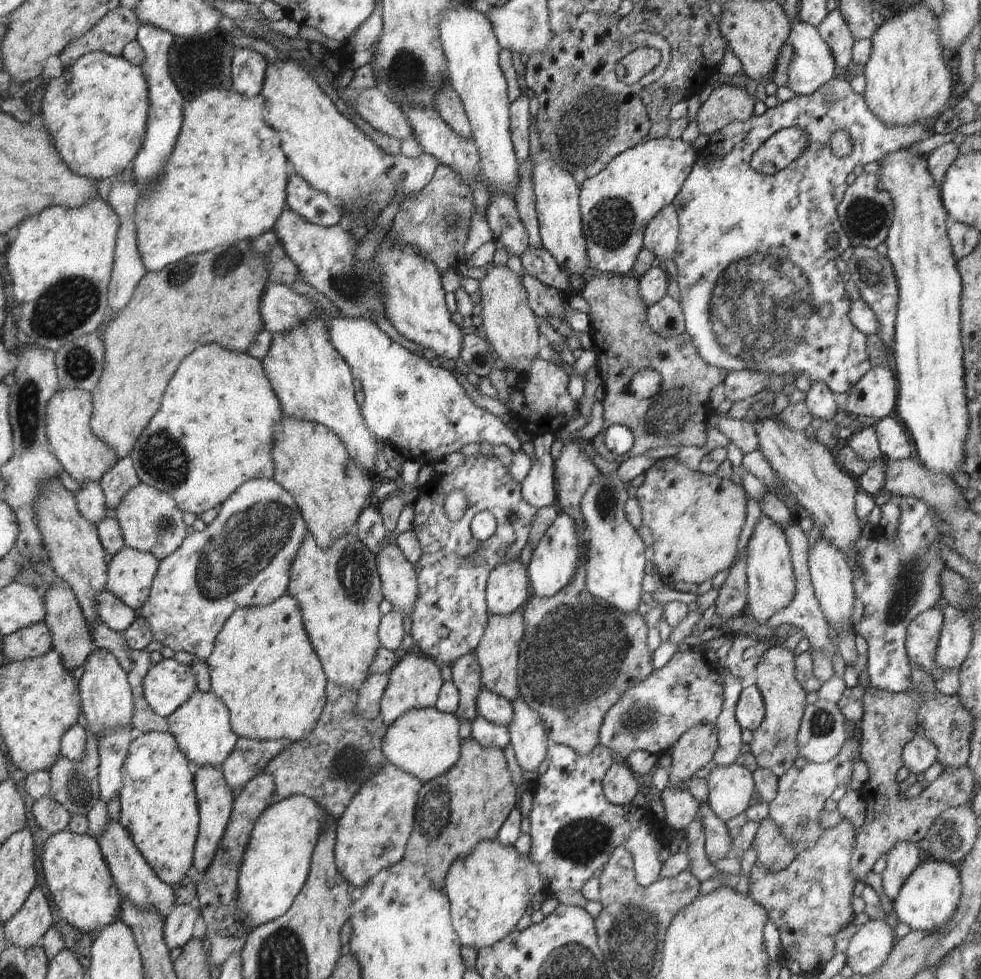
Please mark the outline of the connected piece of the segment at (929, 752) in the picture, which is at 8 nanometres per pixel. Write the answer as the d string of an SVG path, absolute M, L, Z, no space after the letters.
M916 734L909 743L904 745L901 765L921 778L923 773L937 761L937 754L938 749L931 740L922 734Z

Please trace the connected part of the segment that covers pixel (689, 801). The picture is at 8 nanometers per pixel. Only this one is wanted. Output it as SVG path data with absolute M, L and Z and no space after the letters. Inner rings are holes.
M669 782L661 792L665 818L663 824L671 830L684 830L699 813L699 802L690 794Z

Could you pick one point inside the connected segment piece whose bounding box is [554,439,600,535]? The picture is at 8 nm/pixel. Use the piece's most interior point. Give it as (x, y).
(574, 472)

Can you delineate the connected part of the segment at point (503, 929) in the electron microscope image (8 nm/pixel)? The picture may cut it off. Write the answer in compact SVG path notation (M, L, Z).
M498 839L480 841L463 859L456 859L448 869L442 891L448 897L453 929L462 945L476 950L495 945L506 934L516 930L524 913L530 912L530 900L538 890L544 890L539 866L529 855L519 853L514 846L504 846Z

